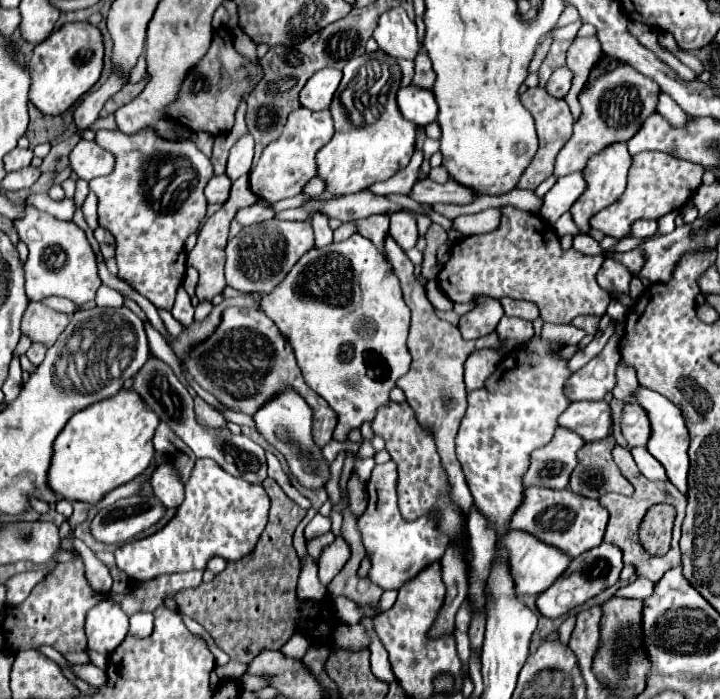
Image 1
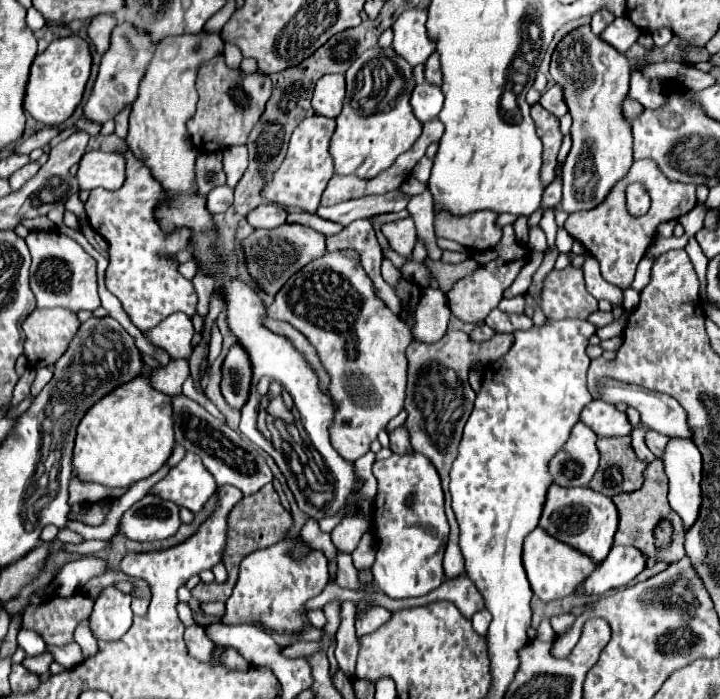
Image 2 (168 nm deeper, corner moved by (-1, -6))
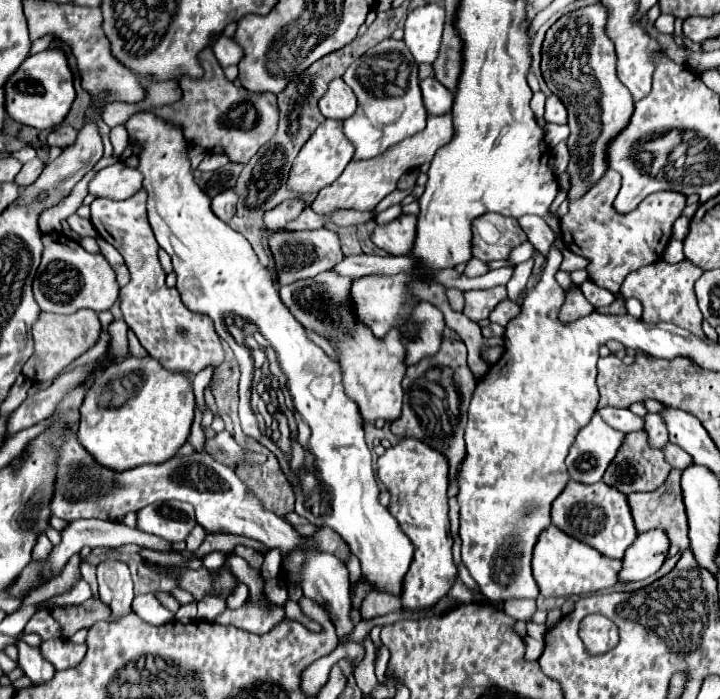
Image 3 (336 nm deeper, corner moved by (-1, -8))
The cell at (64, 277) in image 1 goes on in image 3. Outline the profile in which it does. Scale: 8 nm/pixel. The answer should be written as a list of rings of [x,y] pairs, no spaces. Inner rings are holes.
[[[45,233],[41,241],[43,257],[33,279],[33,293],[41,311],[75,313],[77,309],[93,309],[99,313],[107,311],[118,300],[120,287],[103,255],[87,253],[77,241],[63,233]]]

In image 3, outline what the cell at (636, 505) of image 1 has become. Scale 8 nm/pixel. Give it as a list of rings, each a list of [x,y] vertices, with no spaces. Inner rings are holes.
[[[671,469],[669,477],[661,487],[649,493],[629,493],[627,501],[633,513],[633,521],[637,525],[637,533],[645,533],[649,529],[663,529],[665,535],[669,537],[671,545],[677,545],[679,551],[689,549],[689,537],[687,537],[687,517],[685,517],[685,507],[681,499],[681,487],[679,487],[681,471]]]

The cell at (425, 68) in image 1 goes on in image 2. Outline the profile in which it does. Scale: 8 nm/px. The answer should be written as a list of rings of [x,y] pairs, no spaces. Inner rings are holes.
[[[435,51],[429,59],[427,59],[427,63],[425,63],[425,79],[429,81],[429,83],[433,83],[433,85],[441,85],[441,63],[439,63],[439,53]]]

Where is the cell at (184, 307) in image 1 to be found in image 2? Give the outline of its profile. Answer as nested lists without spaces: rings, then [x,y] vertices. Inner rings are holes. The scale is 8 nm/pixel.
[[[173,313],[165,319],[165,329],[151,329],[145,337],[165,349],[171,359],[189,359],[193,353],[193,325],[185,313]]]

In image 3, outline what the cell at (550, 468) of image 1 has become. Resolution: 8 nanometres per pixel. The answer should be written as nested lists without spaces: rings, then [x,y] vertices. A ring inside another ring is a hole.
[[[595,413],[593,419],[579,431],[565,459],[569,477],[579,483],[597,483],[621,447],[621,441],[623,433],[611,429]]]

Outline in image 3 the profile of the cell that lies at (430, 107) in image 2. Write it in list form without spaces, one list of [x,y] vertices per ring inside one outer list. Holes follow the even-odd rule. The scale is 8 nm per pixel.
[[[427,77],[421,81],[421,93],[423,93],[423,105],[429,115],[445,115],[451,111],[453,105],[453,93],[445,89],[435,77]]]

